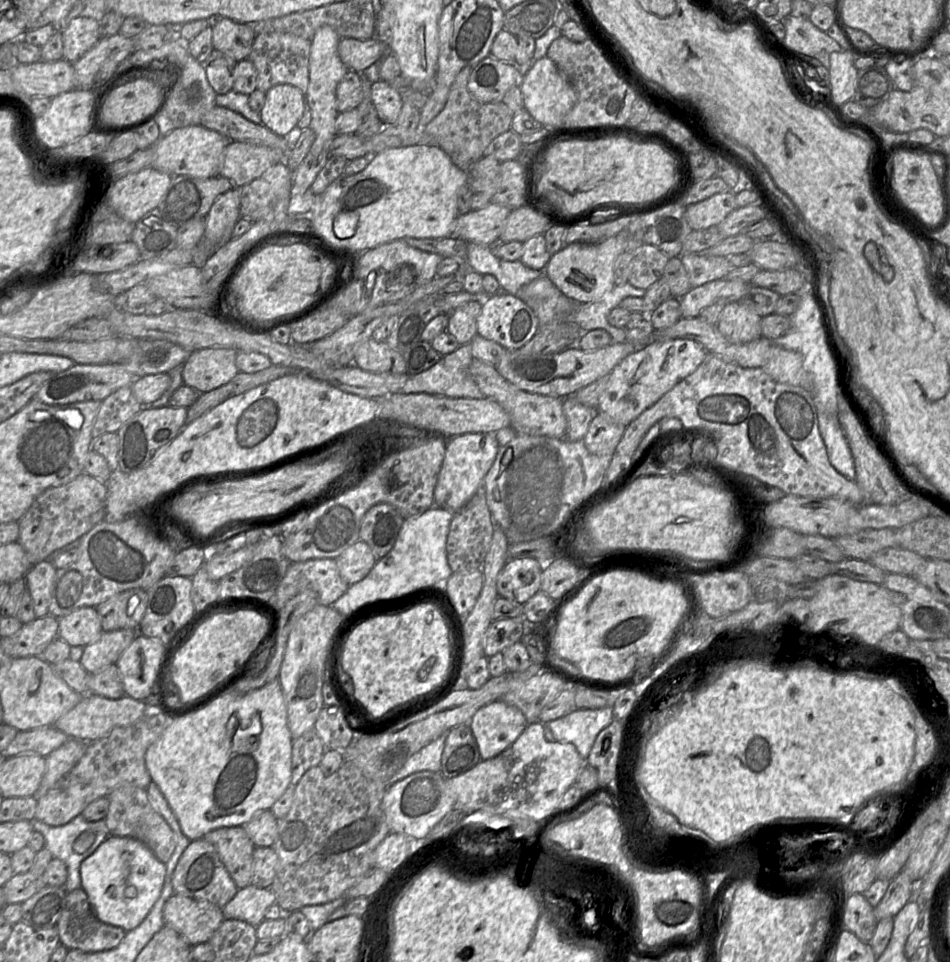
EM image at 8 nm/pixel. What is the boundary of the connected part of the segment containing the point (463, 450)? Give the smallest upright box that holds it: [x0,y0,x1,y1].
[434,433,500,512]

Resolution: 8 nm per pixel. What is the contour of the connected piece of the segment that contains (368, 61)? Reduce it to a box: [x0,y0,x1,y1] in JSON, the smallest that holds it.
[338,37,385,73]

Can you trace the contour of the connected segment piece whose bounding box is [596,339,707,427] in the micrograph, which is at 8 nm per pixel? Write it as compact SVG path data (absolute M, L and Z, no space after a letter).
M690 339L652 341L625 357L610 373L596 411L627 426L703 362L706 349Z

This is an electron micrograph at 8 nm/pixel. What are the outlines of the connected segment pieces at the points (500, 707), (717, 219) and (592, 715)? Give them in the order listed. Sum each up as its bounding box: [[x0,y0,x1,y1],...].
[[469,700,527,760],[686,190,737,230],[547,707,613,760]]

